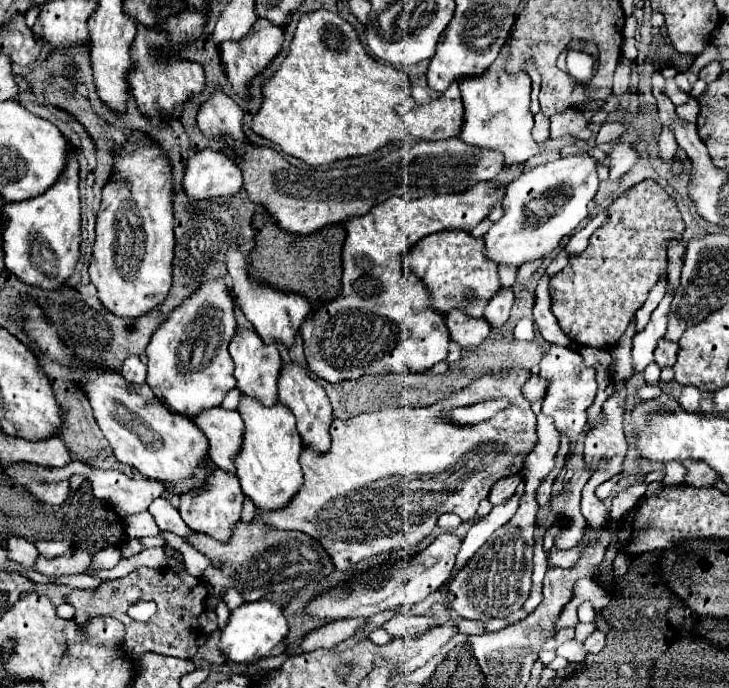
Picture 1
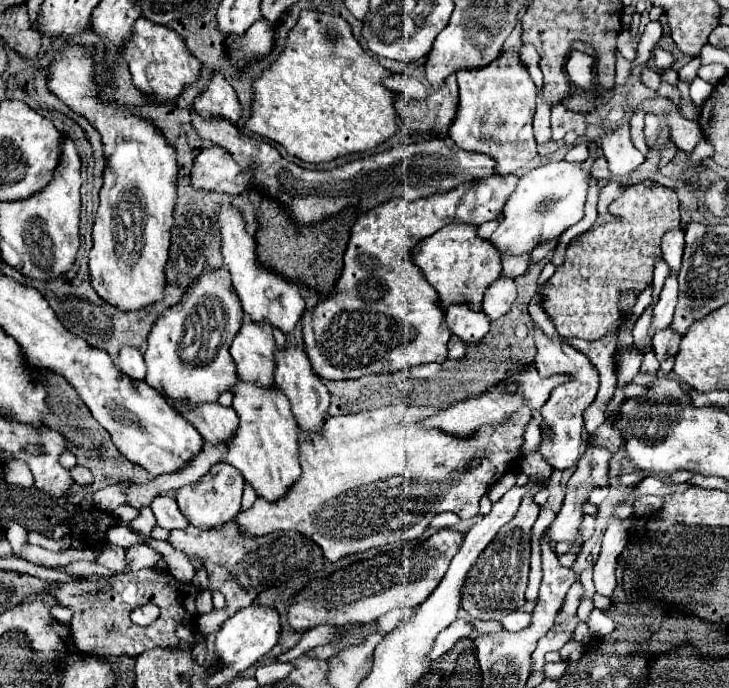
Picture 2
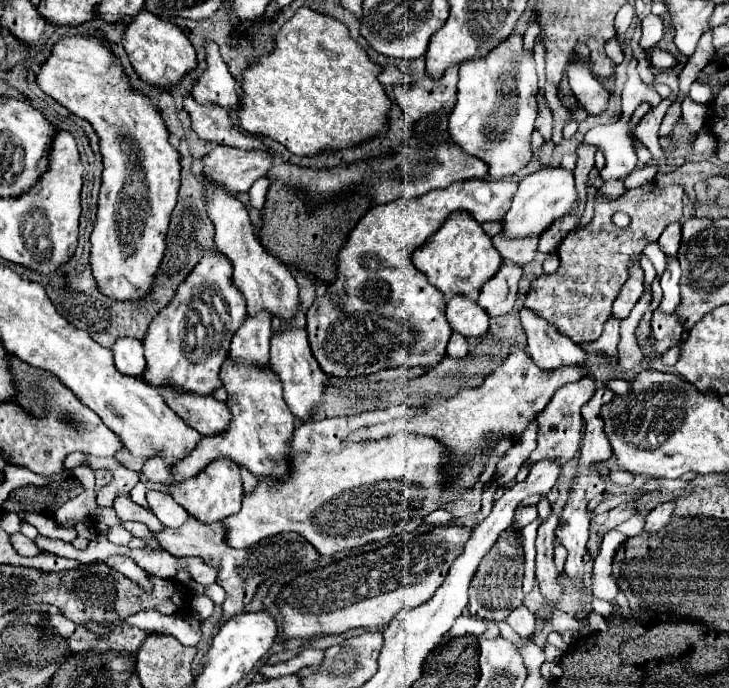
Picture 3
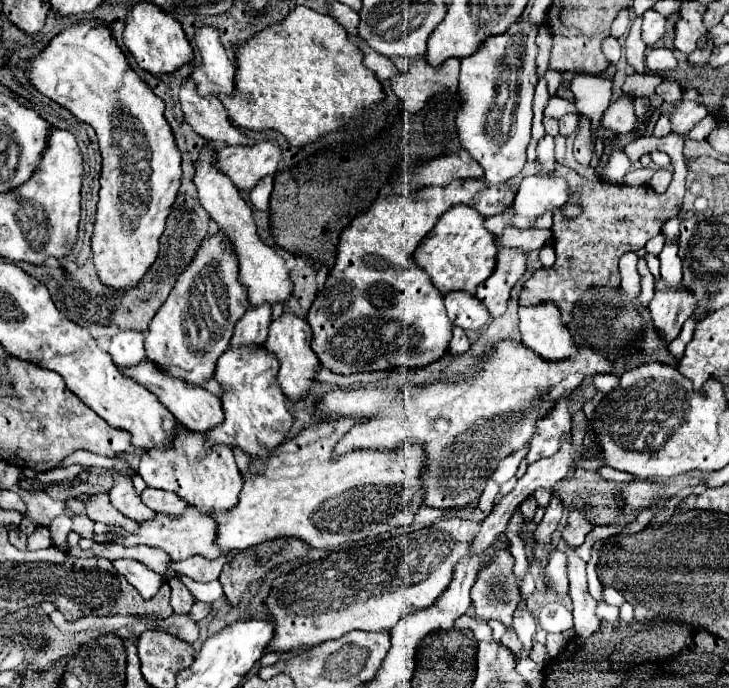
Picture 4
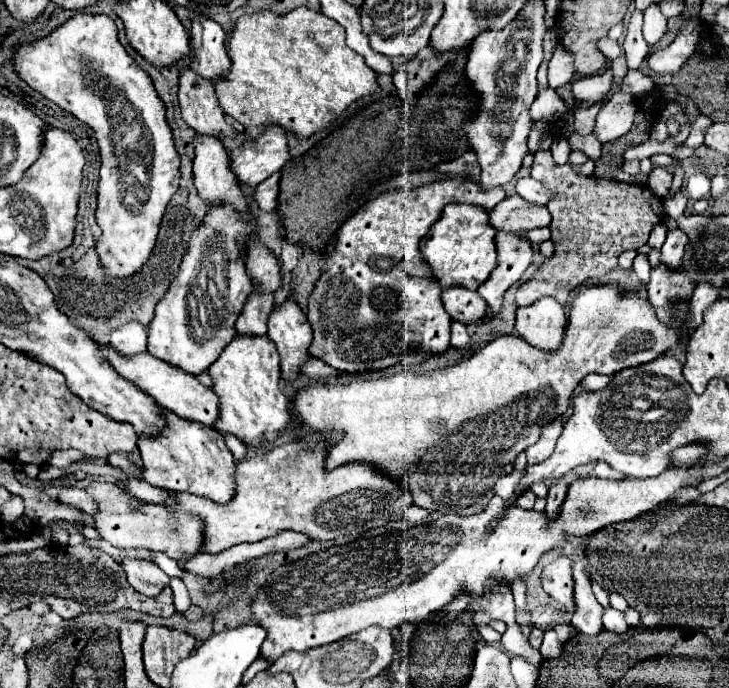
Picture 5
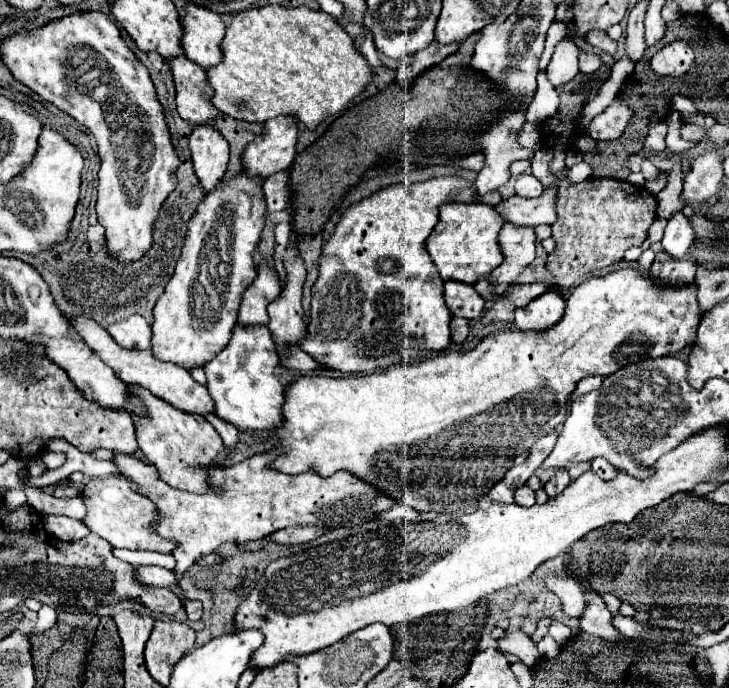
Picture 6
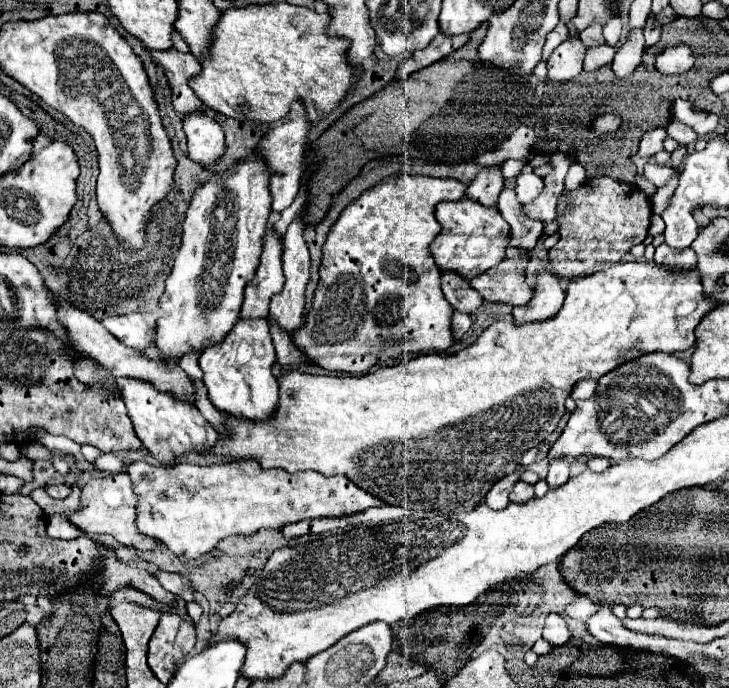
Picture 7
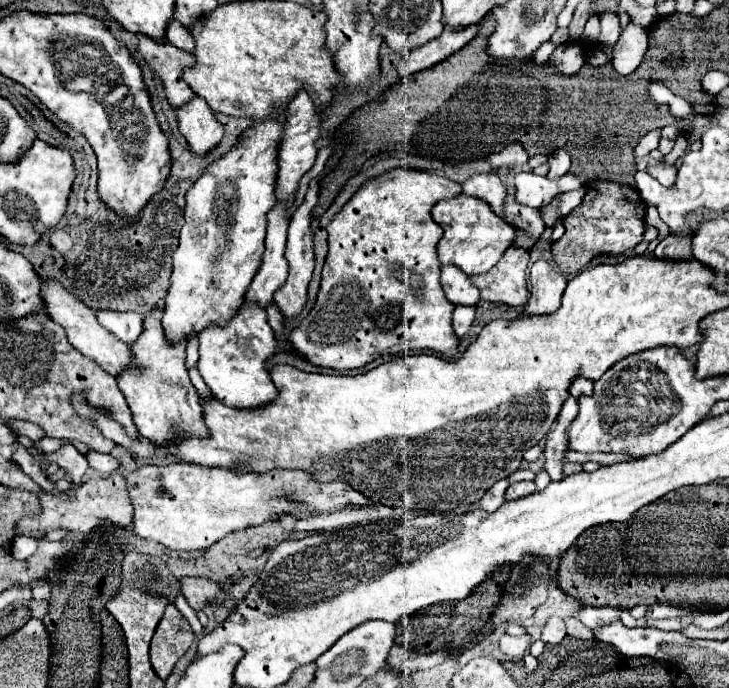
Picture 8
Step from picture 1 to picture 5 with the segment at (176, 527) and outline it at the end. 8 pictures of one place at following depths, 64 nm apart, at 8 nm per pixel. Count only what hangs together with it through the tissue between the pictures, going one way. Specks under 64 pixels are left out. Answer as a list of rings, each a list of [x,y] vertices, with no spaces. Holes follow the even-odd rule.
[[[124,474],[124,476],[128,476],[128,484],[126,484],[128,490],[134,496],[138,496],[140,500],[146,500],[146,502],[152,502],[152,504],[162,504],[164,502],[164,498],[166,498],[166,492],[164,490],[154,488],[154,486],[150,486],[144,480],[136,480],[132,474]]]

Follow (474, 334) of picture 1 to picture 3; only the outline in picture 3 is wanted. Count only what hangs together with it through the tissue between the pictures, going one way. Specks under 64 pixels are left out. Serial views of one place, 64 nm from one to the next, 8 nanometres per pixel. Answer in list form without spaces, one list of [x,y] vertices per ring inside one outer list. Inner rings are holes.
[[[450,298],[450,302],[446,304],[446,318],[452,330],[460,332],[466,338],[482,336],[488,330],[490,320],[486,310],[482,310],[476,302],[470,302],[468,298]]]

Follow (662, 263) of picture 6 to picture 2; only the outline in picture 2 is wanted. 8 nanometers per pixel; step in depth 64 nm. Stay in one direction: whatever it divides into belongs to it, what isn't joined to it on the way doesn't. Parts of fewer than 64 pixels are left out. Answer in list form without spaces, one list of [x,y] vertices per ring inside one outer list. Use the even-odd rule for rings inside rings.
[[[666,326],[666,330],[658,330],[654,334],[654,338],[652,338],[652,346],[654,346],[656,358],[662,362],[666,356],[676,354],[680,340],[682,340],[682,336],[674,334],[674,330],[670,330],[670,326]]]

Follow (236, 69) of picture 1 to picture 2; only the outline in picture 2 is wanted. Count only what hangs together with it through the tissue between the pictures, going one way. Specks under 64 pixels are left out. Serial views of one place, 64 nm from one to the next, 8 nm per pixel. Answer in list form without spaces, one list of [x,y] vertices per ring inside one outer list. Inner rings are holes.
[[[262,18],[254,26],[250,26],[250,30],[246,30],[246,34],[242,34],[242,36],[232,34],[226,38],[228,54],[236,66],[244,66],[248,60],[252,60],[256,56],[264,56],[272,50],[272,42],[274,42],[272,36],[274,36],[272,26],[268,26],[266,20]]]

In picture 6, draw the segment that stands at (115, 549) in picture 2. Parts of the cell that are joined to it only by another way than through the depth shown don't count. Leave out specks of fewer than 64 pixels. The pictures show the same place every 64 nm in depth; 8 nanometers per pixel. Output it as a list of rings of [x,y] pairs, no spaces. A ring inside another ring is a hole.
[[[138,566],[136,574],[138,574],[138,580],[142,584],[150,584],[150,586],[160,586],[160,588],[174,590],[174,594],[178,598],[186,600],[186,594],[180,588],[180,582],[178,582],[178,578],[176,578],[174,572],[170,572],[166,568],[160,568],[160,566]]]

